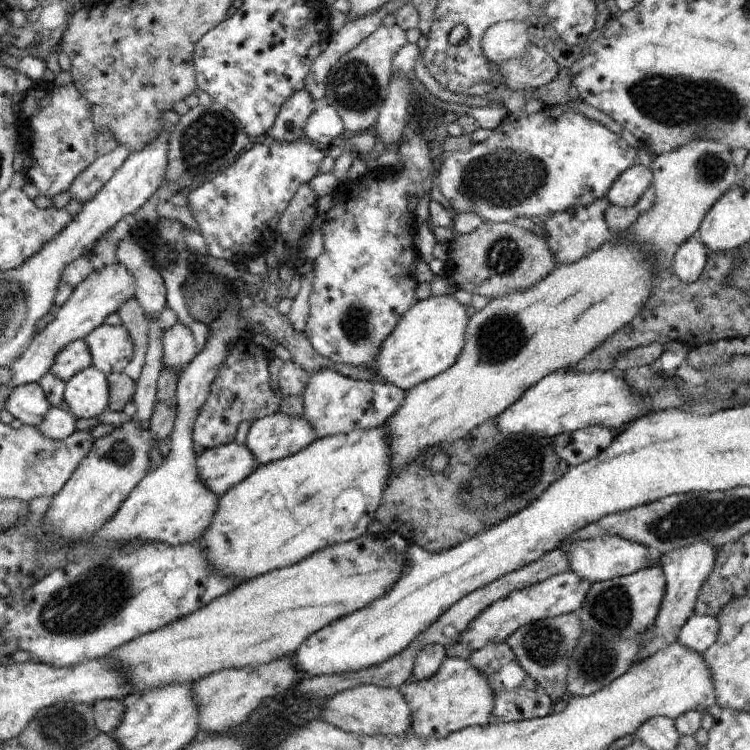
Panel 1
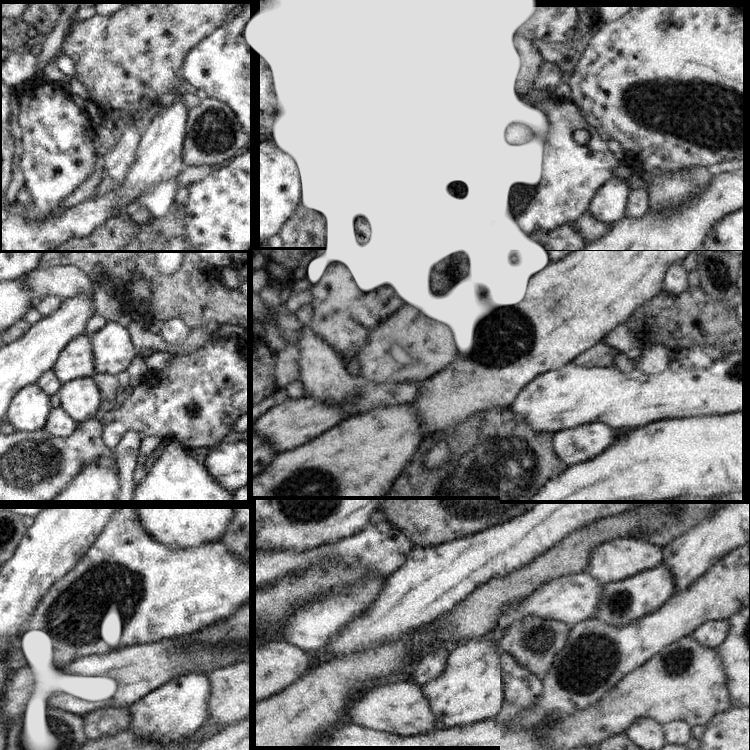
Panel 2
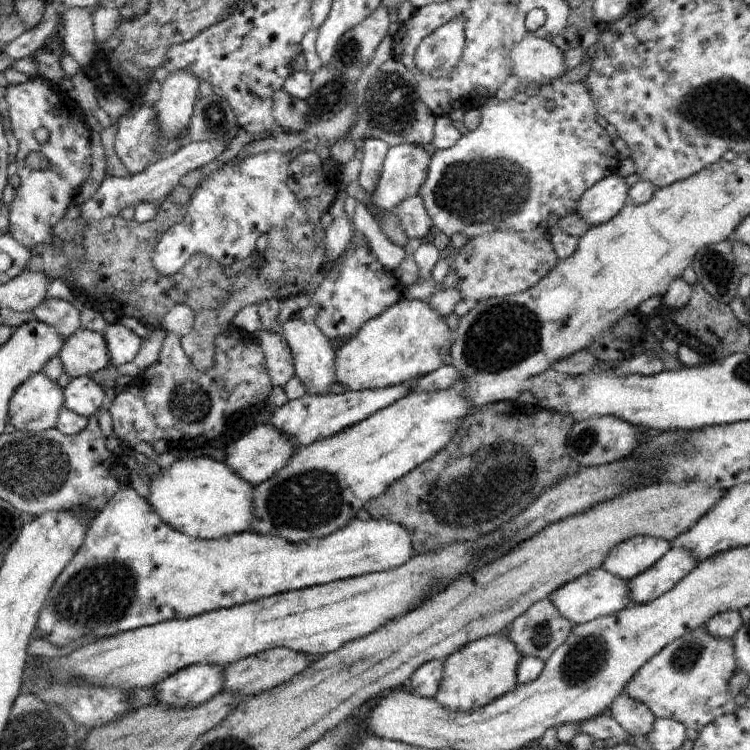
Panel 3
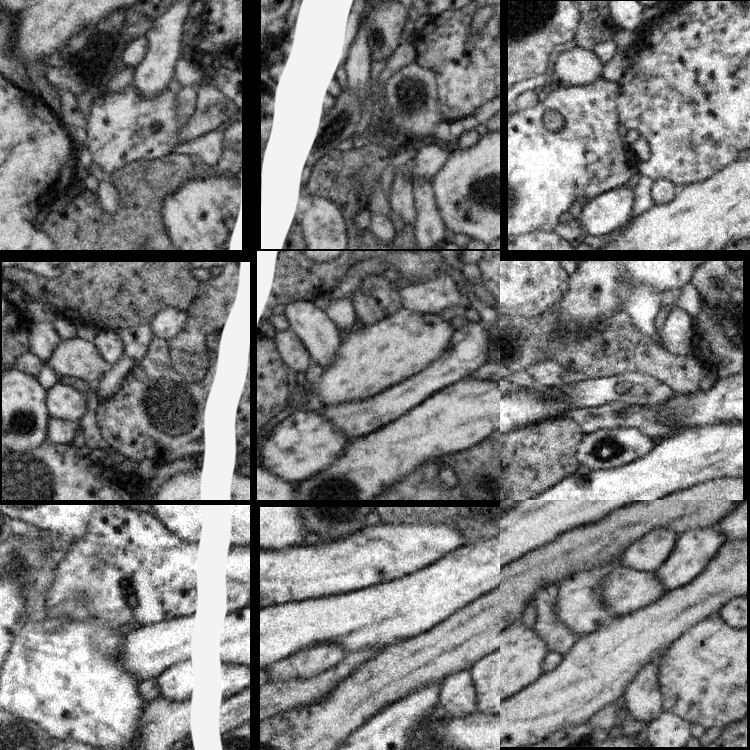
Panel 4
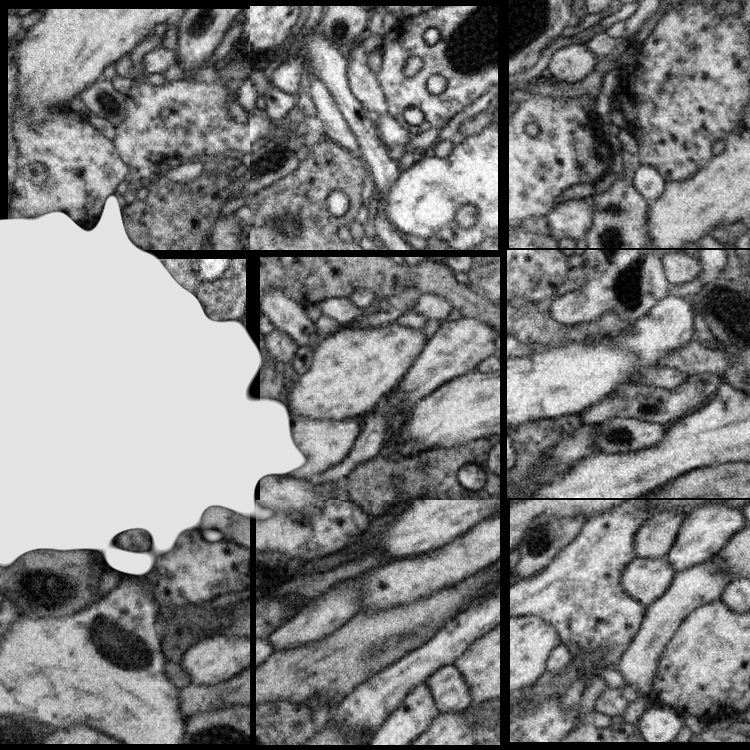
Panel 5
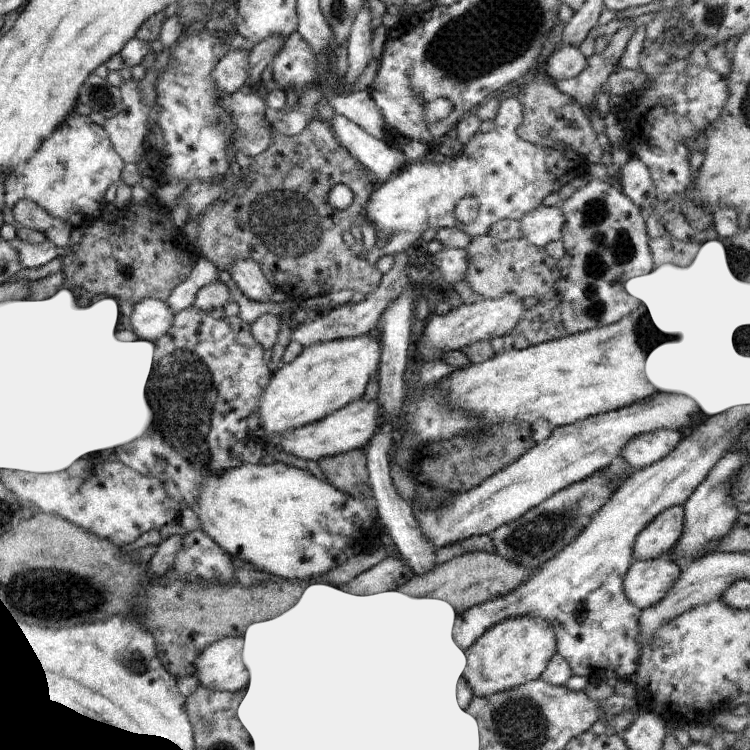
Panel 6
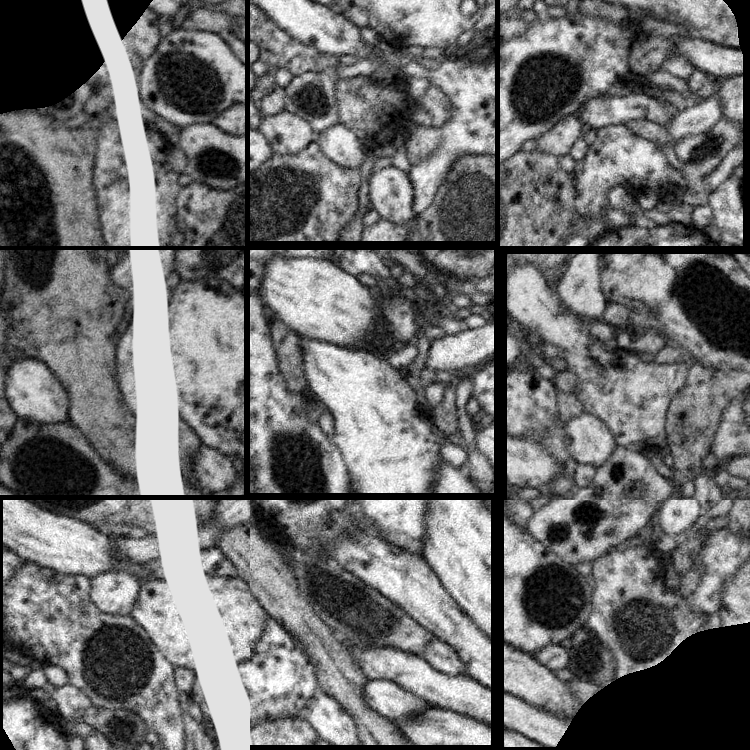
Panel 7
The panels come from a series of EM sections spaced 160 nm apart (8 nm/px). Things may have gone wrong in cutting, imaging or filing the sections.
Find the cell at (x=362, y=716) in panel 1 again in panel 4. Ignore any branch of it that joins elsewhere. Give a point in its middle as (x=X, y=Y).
(x=595, y=673)

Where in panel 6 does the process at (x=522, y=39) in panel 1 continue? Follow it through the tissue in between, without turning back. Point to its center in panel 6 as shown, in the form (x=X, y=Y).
(x=568, y=63)

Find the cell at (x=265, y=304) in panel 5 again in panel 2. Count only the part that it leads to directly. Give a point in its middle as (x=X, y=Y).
(x=323, y=374)

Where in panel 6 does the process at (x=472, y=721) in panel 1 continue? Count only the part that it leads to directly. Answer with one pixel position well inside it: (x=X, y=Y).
(x=514, y=652)

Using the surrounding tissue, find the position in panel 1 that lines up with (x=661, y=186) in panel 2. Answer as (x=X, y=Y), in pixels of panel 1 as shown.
(x=669, y=179)

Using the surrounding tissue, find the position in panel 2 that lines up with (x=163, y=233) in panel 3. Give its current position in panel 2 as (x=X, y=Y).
(x=164, y=236)

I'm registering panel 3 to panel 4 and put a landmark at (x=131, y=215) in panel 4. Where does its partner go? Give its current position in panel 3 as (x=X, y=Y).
(x=162, y=219)

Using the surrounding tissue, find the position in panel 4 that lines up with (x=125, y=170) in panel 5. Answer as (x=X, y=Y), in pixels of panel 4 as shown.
(x=89, y=159)

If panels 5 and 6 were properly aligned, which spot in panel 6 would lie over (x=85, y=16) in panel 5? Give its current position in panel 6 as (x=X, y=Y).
(x=77, y=8)

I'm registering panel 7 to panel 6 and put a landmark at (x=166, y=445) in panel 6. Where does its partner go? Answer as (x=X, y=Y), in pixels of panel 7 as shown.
(x=226, y=214)

